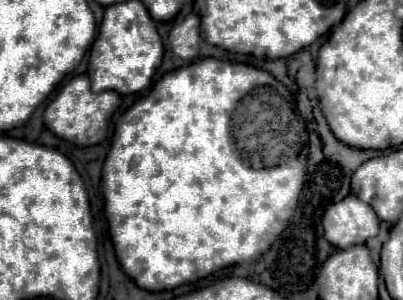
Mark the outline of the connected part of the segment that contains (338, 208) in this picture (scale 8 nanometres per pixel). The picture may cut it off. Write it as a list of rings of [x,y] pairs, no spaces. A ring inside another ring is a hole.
[[[348,195],[326,209],[322,227],[328,243],[338,249],[346,249],[378,235],[380,219],[370,205],[364,205],[358,197]]]

